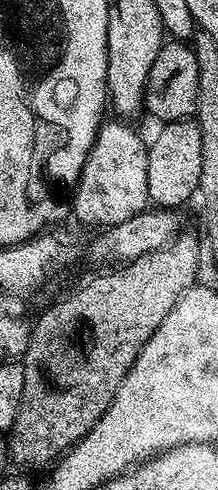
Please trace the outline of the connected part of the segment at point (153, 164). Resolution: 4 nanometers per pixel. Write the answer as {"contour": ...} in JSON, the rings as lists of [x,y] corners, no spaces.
{"contour":[[[193,118],[179,119],[176,123],[165,124],[163,131],[148,143],[148,193],[150,203],[162,209],[178,209],[181,203],[195,198],[199,190],[198,182],[201,173],[201,129]]]}

